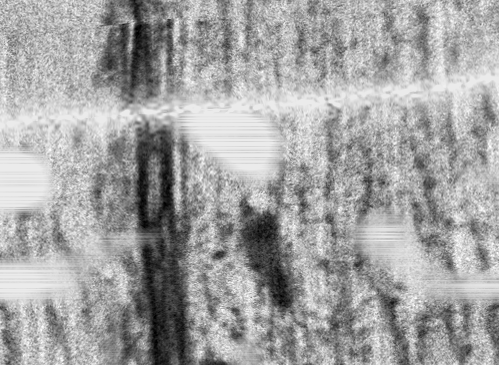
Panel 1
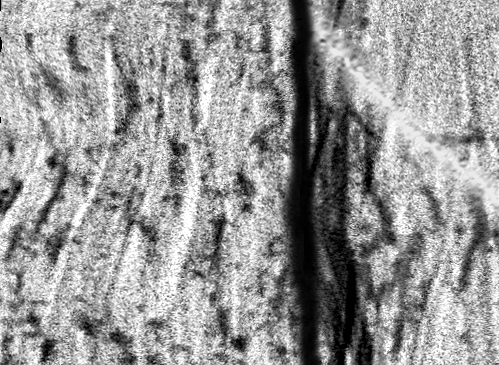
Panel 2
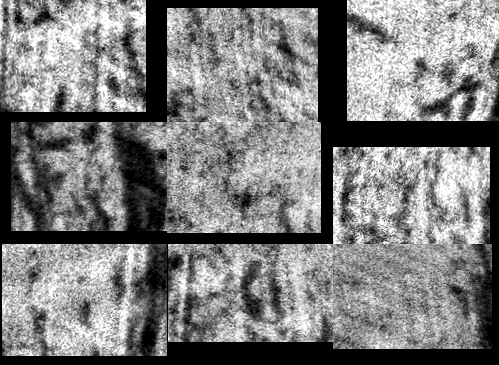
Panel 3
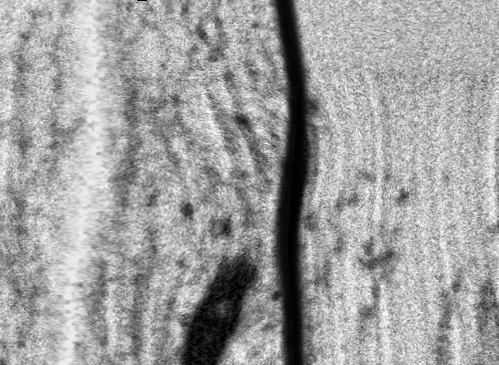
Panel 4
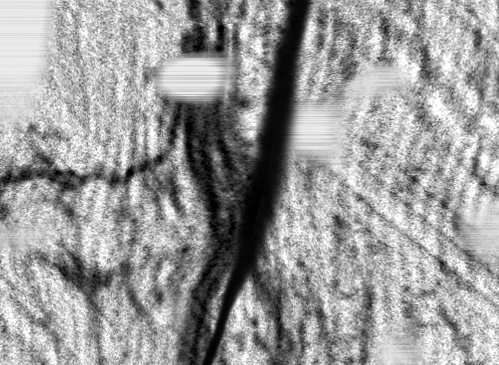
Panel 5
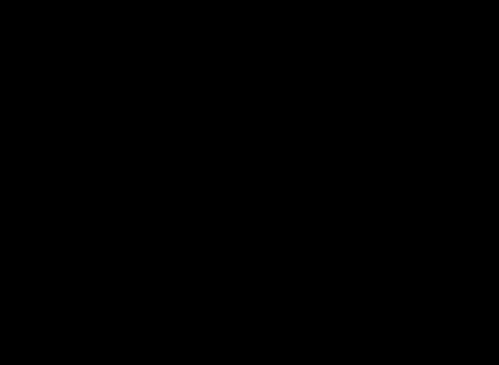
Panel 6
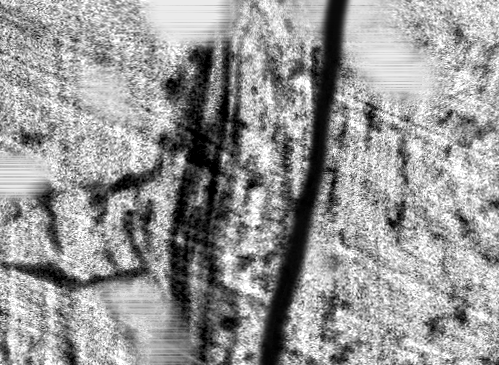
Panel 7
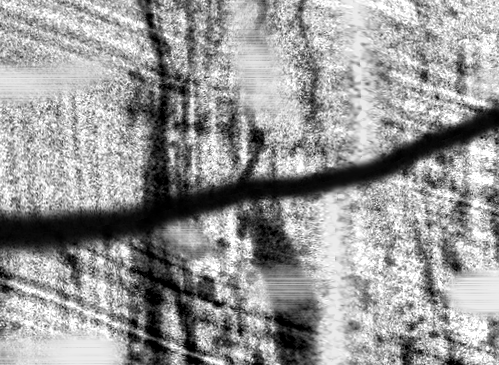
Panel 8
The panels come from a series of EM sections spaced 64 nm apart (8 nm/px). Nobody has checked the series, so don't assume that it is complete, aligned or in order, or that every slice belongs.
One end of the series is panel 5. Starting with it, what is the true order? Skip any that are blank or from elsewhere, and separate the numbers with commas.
5, 7, 2, 1, 4, 8, 3

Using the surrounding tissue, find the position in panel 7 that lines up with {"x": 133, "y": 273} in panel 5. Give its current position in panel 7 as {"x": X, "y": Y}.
{"x": 107, "y": 283}

